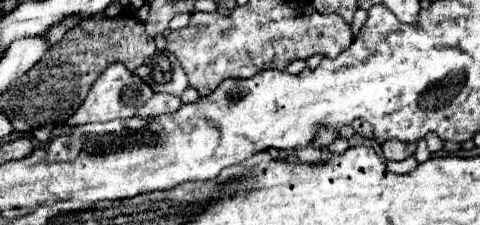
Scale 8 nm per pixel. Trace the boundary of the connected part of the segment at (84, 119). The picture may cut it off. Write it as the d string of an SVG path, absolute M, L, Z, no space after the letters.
M122 63L110 65L94 83L90 89L90 95L84 99L84 103L78 107L74 115L66 121L68 125L86 125L86 123L96 123L96 121L112 121L120 117L134 117L136 111L154 95L154 91L132 71L128 71Z

